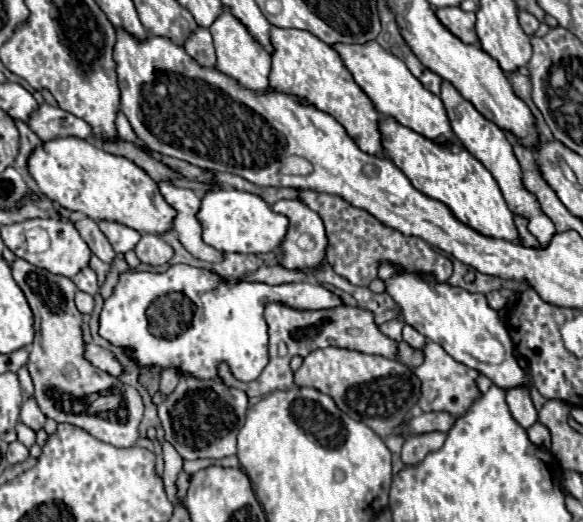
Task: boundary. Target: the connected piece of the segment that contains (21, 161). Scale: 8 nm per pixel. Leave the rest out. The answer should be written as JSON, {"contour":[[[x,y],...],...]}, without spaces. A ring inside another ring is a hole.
{"contour":[[[16,120],[16,128],[18,128],[18,132],[20,132],[20,154],[18,154],[18,158],[16,158],[16,168],[26,168],[26,160],[28,160],[28,156],[30,156],[30,152],[38,146],[38,144],[42,144],[42,140],[28,128],[28,124],[26,122],[22,122],[22,120]]]}

